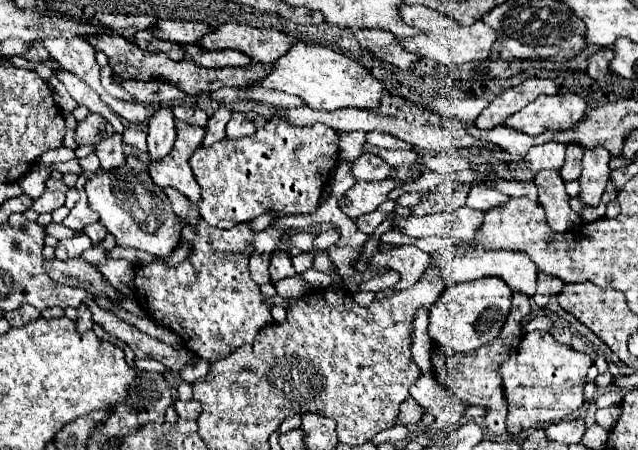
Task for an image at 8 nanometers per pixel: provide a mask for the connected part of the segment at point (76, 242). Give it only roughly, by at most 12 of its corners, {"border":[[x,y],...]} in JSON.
{"border":[[86,234],[70,240],[60,240],[56,246],[56,258],[78,258],[92,246]]}

